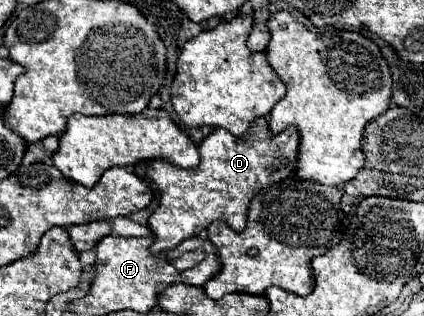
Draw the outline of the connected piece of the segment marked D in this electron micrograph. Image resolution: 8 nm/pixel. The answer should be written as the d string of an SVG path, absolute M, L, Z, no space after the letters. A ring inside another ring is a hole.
M258 117L252 127L248 129L248 133L244 137L234 137L230 131L226 129L214 129L198 147L200 151L200 163L192 169L180 169L174 167L172 163L164 161L164 159L154 159L148 163L146 175L150 177L150 181L158 187L160 191L160 205L158 209L152 213L152 217L148 219L148 225L152 227L154 233L154 245L150 247L150 251L154 255L162 253L162 251L170 251L174 247L178 247L184 239L188 237L196 237L202 231L208 229L208 225L216 219L226 221L232 229L242 231L246 227L246 219L248 219L248 205L252 201L252 197L260 191L266 189L268 185L274 185L276 181L282 181L286 177L292 177L296 173L296 155L298 155L298 145L300 145L300 135L296 127L288 127L282 133L274 135L268 129L268 121L264 117Z

